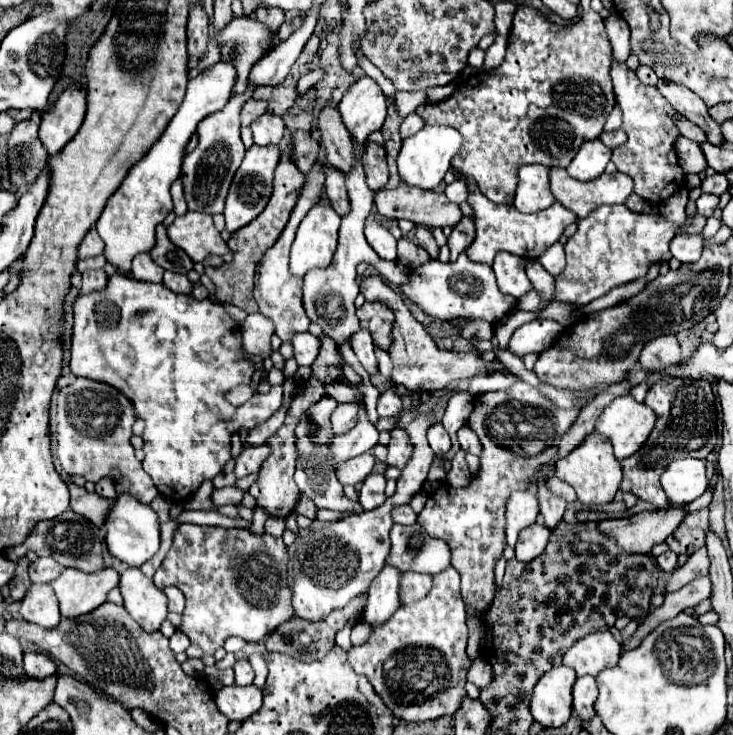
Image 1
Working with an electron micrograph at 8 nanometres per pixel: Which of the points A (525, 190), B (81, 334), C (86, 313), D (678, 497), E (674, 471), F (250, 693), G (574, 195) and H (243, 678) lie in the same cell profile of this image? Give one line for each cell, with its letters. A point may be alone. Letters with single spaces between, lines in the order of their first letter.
A
B C
D E
F
G
H

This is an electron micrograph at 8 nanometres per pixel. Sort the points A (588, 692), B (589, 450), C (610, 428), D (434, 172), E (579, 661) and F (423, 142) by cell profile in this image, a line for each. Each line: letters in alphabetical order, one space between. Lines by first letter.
A
B
C
D F
E

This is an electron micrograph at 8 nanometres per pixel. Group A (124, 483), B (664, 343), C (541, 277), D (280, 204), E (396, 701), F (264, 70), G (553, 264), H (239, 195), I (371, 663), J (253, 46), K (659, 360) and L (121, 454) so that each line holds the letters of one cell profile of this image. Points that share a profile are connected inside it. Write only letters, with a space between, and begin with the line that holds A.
A L
B K
C
D
E I
F
G
H
J

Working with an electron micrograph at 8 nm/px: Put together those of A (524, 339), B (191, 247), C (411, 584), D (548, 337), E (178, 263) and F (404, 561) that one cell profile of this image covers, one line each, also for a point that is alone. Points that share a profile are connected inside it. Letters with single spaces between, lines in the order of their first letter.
A D
B
C
E
F

